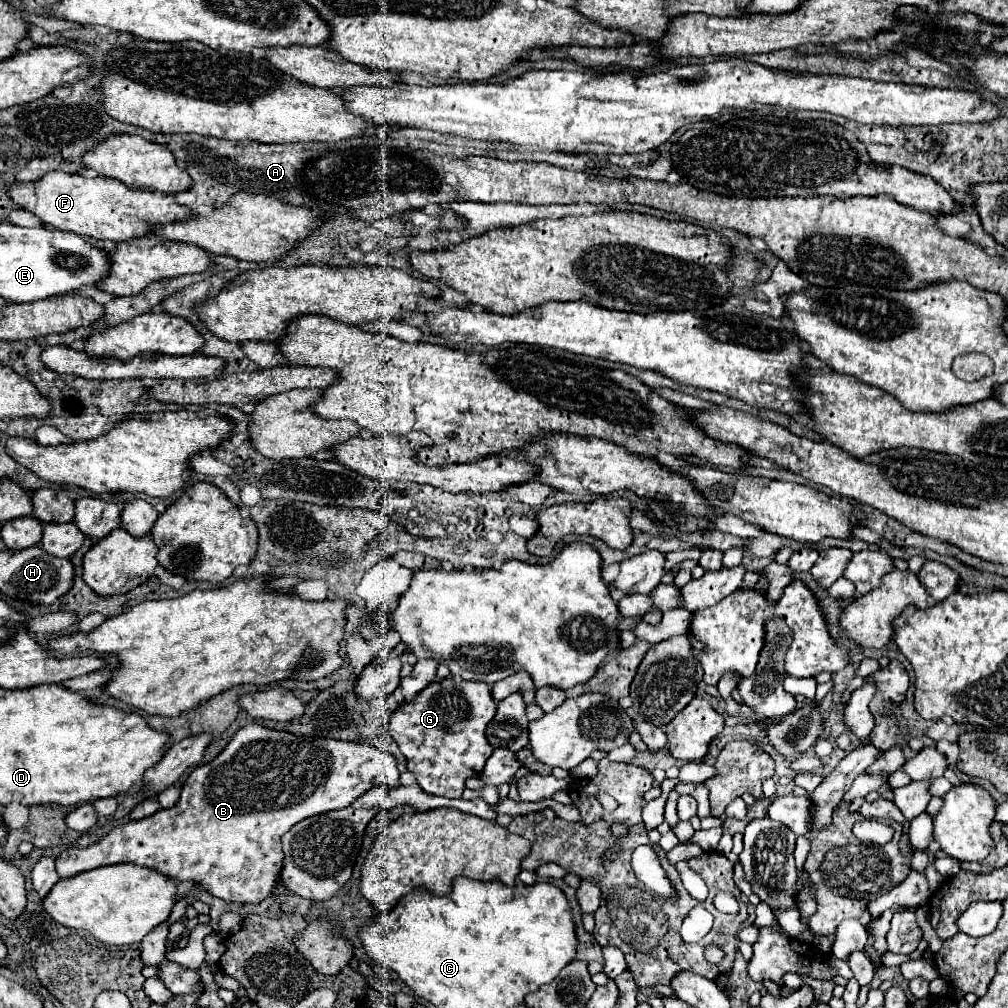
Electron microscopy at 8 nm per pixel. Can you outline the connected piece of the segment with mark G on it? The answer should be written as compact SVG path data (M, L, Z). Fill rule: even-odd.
M449 675L443 681L429 683L415 699L399 705L391 715L389 733L397 741L401 753L407 759L407 769L415 775L419 787L431 795L461 797L465 789L465 779L479 777L485 761L491 757L493 747L485 739L485 727L495 717L495 699L485 683L465 681L459 675Z

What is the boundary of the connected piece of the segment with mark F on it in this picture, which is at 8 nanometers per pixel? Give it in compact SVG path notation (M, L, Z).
M49 171L47 175L43 175L43 179L39 179L35 183L15 181L13 185L9 185L7 193L9 193L9 197L15 205L19 205L21 209L39 217L45 225L53 225L55 229L85 235L85 237L93 237L93 239L109 239L109 241L115 241L115 243L147 235L151 225L155 225L155 223L181 221L181 219L187 219L191 215L189 209L175 203L173 195L163 195L163 193L153 193L153 191L133 191L133 189L127 189L117 179L103 177L103 175L83 177L83 175L71 175L71 173L61 173L61 171Z

